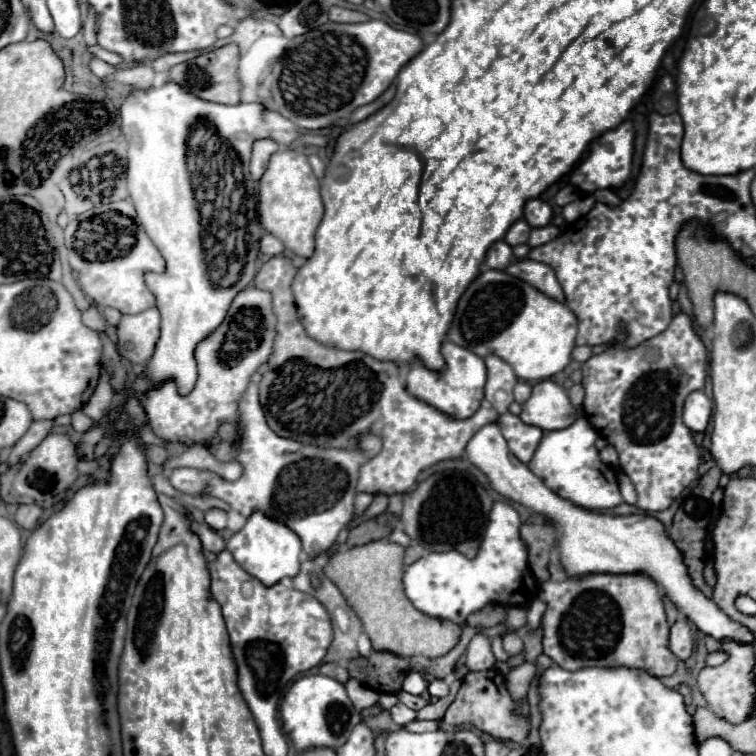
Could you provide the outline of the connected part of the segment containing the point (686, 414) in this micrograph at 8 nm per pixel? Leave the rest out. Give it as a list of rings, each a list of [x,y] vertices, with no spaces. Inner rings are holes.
[[[693,391],[689,393],[687,401],[685,401],[685,409],[683,409],[683,423],[691,429],[691,431],[699,431],[703,433],[709,417],[711,417],[711,399],[703,393],[703,391]]]

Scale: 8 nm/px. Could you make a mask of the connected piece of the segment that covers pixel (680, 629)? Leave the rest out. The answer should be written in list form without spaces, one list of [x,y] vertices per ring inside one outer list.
[[[677,621],[671,627],[669,649],[681,661],[687,661],[691,657],[691,653],[693,653],[693,635],[691,635],[691,627],[689,627],[687,621]]]

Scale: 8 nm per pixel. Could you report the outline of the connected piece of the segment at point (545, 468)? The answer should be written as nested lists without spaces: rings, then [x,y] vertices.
[[[585,417],[577,419],[567,429],[545,433],[533,459],[529,461],[529,469],[559,497],[585,507],[585,509],[613,509],[623,503],[619,487],[617,487],[617,475],[615,471],[605,465],[599,457],[599,451],[595,447],[597,431],[589,425]]]

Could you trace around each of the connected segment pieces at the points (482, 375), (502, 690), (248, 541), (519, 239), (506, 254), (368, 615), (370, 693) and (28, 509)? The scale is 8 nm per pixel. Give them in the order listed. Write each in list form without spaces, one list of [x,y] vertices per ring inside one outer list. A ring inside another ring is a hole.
[[[443,343],[443,357],[447,361],[445,371],[429,371],[419,361],[411,363],[411,371],[407,373],[407,391],[413,397],[419,397],[419,401],[427,401],[427,405],[439,409],[441,413],[447,413],[449,417],[467,419],[471,413],[475,413],[483,399],[483,385],[487,379],[487,369],[481,357],[471,353],[469,349],[463,349],[455,343]]]
[[[487,669],[487,671],[471,671],[465,675],[465,679],[461,681],[461,689],[457,693],[457,699],[453,701],[453,705],[447,709],[445,715],[445,723],[449,725],[463,725],[463,723],[471,723],[473,727],[477,727],[479,731],[491,735],[493,739],[499,741],[515,741],[521,743],[527,737],[527,723],[523,719],[519,719],[515,713],[515,703],[505,687],[505,677],[499,675],[495,669]]]
[[[255,511],[245,527],[237,531],[229,541],[227,541],[227,551],[233,555],[233,559],[255,579],[259,579],[263,585],[271,587],[279,583],[285,577],[295,577],[299,573],[301,565],[301,541],[299,537],[287,529],[283,523],[273,521],[265,517],[263,513]]]
[[[519,219],[519,221],[515,221],[515,223],[509,227],[509,231],[507,231],[507,235],[505,235],[505,241],[507,241],[511,247],[515,247],[515,245],[521,245],[521,243],[527,243],[529,233],[531,233],[531,227],[527,225],[527,221]]]
[[[497,241],[489,251],[487,251],[487,259],[485,263],[491,269],[505,269],[509,263],[513,261],[513,251],[505,241]]]
[[[381,539],[347,551],[337,551],[323,571],[339,587],[351,609],[361,619],[363,631],[369,635],[375,651],[389,651],[397,657],[441,657],[459,643],[461,627],[453,621],[427,617],[407,601],[401,583],[403,555],[405,547]]]
[[[349,679],[349,681],[345,683],[345,689],[347,689],[347,695],[351,697],[351,701],[353,701],[353,705],[355,705],[355,709],[357,709],[359,713],[361,713],[363,709],[369,709],[371,705],[375,705],[377,699],[379,699],[379,695],[377,695],[373,689],[363,687],[357,679]]]
[[[19,505],[13,519],[17,525],[21,525],[25,529],[33,529],[39,523],[41,513],[43,513],[43,509],[39,505]]]

